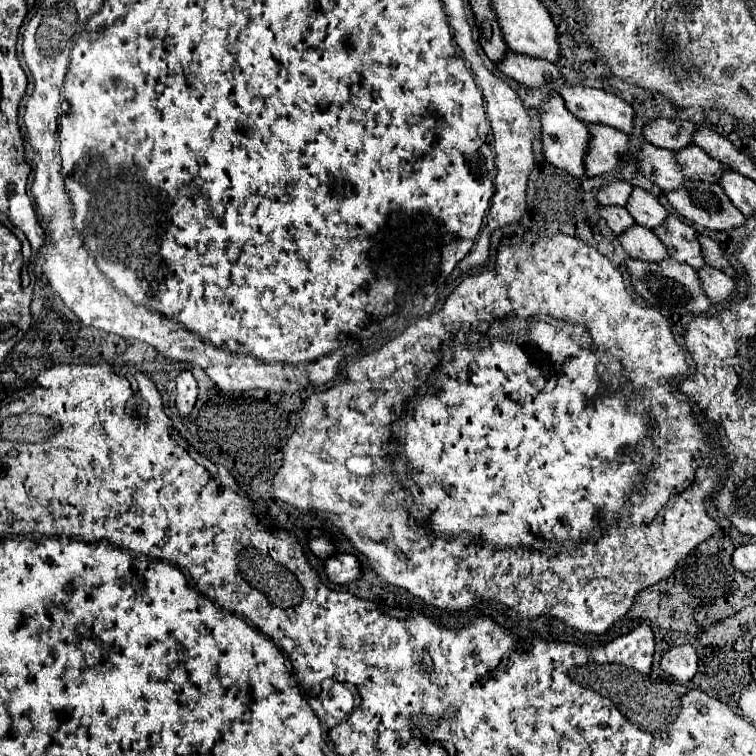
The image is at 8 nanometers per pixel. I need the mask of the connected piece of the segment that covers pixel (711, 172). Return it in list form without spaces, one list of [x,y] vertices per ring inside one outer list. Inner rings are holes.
[[[687,146],[675,152],[675,160],[681,166],[683,174],[691,180],[707,180],[707,182],[717,182],[721,172],[727,170],[725,164],[719,164],[711,156],[707,156],[699,146]]]

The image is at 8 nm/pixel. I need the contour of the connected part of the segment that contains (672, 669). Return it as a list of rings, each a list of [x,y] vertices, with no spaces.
[[[689,644],[671,648],[661,658],[659,666],[661,666],[661,670],[665,674],[669,674],[677,682],[685,684],[685,682],[689,682],[697,674],[697,654],[695,654],[695,648],[689,646]]]

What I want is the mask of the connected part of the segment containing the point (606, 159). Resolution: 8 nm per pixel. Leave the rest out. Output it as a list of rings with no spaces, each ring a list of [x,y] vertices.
[[[587,124],[589,146],[585,156],[585,176],[601,176],[619,168],[619,160],[629,150],[627,134],[603,124]]]

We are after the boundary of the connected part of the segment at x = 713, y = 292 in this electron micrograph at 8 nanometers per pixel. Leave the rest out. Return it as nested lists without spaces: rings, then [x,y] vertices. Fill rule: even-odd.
[[[703,266],[697,270],[699,274],[699,282],[701,282],[701,288],[705,292],[705,296],[711,300],[711,302],[723,302],[727,300],[733,292],[735,292],[735,282],[731,276],[723,274],[721,270],[717,268],[711,268],[711,266]]]

